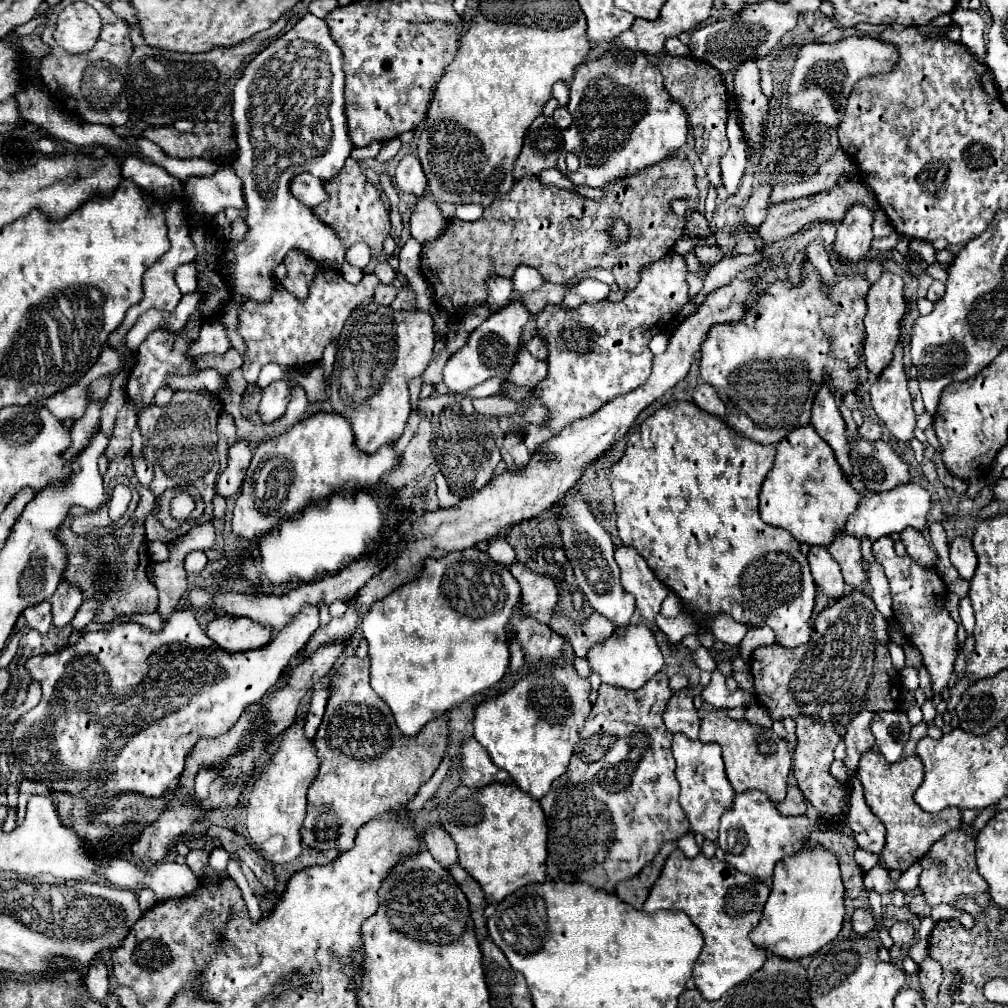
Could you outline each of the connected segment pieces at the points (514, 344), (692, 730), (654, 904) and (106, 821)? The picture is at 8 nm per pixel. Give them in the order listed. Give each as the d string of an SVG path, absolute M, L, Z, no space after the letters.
M512 300L504 310L492 314L488 320L482 322L470 336L468 342L446 362L444 368L444 384L448 386L450 394L464 394L472 390L474 386L486 382L488 378L502 376L506 368L512 366L518 346L520 346L520 336L522 336L522 326L530 320L530 312L524 306L522 300Z
M701 672L701 683L696 687L688 686L688 688L682 688L680 692L676 692L668 706L666 706L666 712L664 712L664 724L666 728L676 734L676 732L682 732L686 734L688 738L692 740L698 740L698 730L700 730L700 718L698 718L698 712L692 704L692 698L701 693L703 688L709 684L711 680L711 673Z
M674 850L666 860L660 878L652 886L648 900L644 902L644 912L682 910L682 912L686 912L690 916L690 920L704 934L704 942L706 942L704 948L702 948L702 954L698 956L696 966L694 966L694 982L696 982L696 988L702 992L702 996L706 1000L718 1000L732 986L736 986L742 980L750 978L768 958L768 952L764 948L758 948L748 936L750 930L756 928L756 924L760 922L762 908L766 904L768 894L770 894L770 890L768 890L768 886L764 882L754 880L752 876L738 872L728 862L722 862L718 858L706 858L704 854L698 854L696 858L690 860L690 858L684 856L682 850Z
M52 792L54 798L58 798L56 802L56 814L62 822L64 828L72 830L72 832L82 832L82 838L86 842L86 850L88 854L104 864L108 860L114 858L126 858L128 856L128 848L138 840L138 836L144 832L144 828L148 828L150 824L154 824L160 816L160 812L164 812L166 802L164 798L148 798L144 794L134 794L134 792L124 792L124 794L116 794L116 796L94 796L94 798L82 798L70 792Z

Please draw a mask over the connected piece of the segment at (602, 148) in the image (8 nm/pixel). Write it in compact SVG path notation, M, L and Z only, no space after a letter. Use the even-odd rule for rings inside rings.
M608 50L598 60L580 64L570 86L570 100L566 108L574 116L574 122L564 130L564 152L572 152L580 158L580 168L576 172L568 172L572 182L578 186L582 184L588 188L604 188L606 184L658 164L686 144L686 112L668 94L660 70L642 52L624 50L620 56L622 60L618 62L616 56L612 56L612 52Z

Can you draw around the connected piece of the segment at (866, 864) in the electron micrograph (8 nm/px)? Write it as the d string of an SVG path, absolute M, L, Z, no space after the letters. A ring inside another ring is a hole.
M860 848L859 851L855 851L854 858L864 872L871 870L879 861L879 855L869 853Z

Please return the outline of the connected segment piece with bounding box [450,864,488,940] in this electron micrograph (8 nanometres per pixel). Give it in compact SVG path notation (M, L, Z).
M454 864L450 868L452 876L456 878L456 882L460 884L462 892L466 894L468 902L470 902L470 910L472 910L472 920L474 920L474 926L476 926L476 934L478 934L478 940L484 940L488 936L488 930L486 930L486 920L484 920L484 908L486 908L486 900L484 900L484 892L482 888L476 884L476 880L472 880L458 864Z

